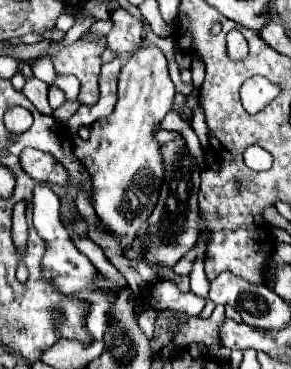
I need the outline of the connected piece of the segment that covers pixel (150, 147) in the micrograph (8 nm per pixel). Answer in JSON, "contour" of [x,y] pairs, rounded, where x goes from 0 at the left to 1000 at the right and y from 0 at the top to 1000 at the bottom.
{"contour":[[[512,119],[512,130],[485,130],[485,141],[464,141],[450,163],[416,184],[409,271],[395,282],[395,298],[375,314],[313,336],[306,379],[278,379],[278,374],[251,379],[251,417],[271,434],[285,434],[285,444],[320,477],[326,575],[361,602],[368,618],[430,640],[423,667],[443,667],[457,656],[485,607],[505,602],[505,591],[519,585],[540,553],[540,526],[567,477],[567,439],[553,428],[553,390],[533,379],[533,358],[553,347],[553,325],[588,298],[595,260],[601,260],[601,233],[581,211],[574,157],[540,125]]]}

